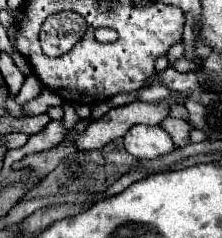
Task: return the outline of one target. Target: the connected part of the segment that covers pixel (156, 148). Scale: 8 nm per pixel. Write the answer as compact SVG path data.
M134 125L124 135L124 147L136 159L158 159L176 149L172 137L160 125Z

